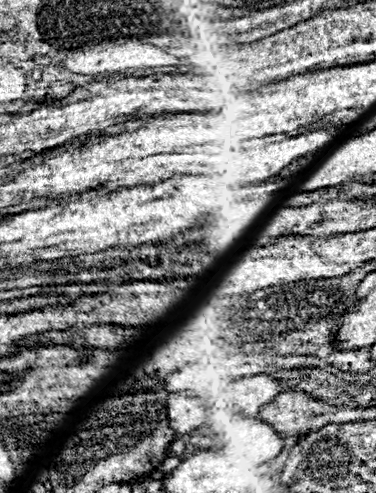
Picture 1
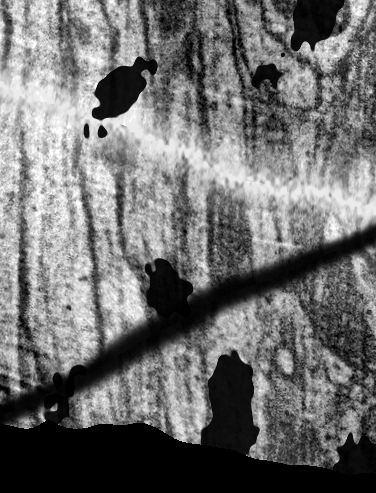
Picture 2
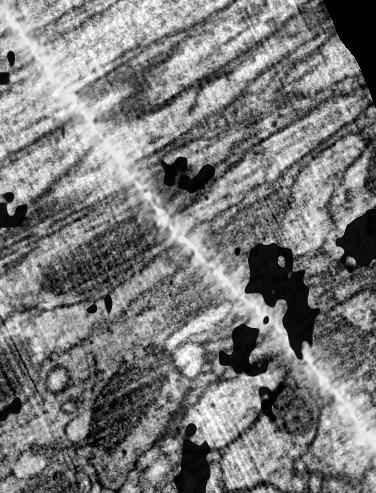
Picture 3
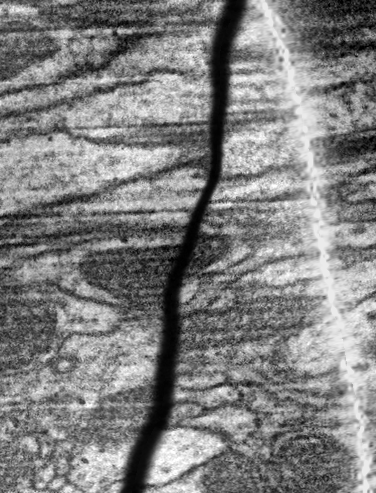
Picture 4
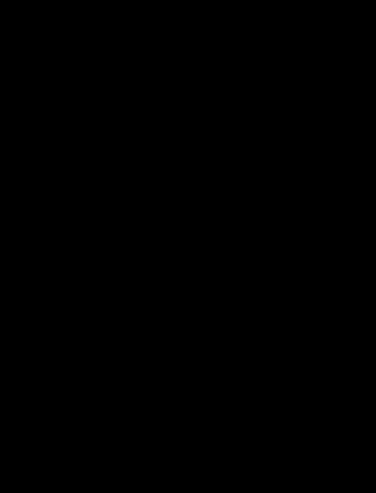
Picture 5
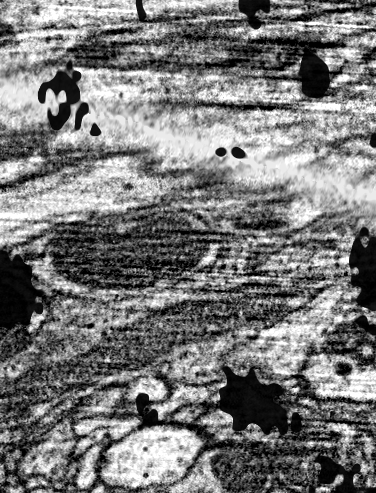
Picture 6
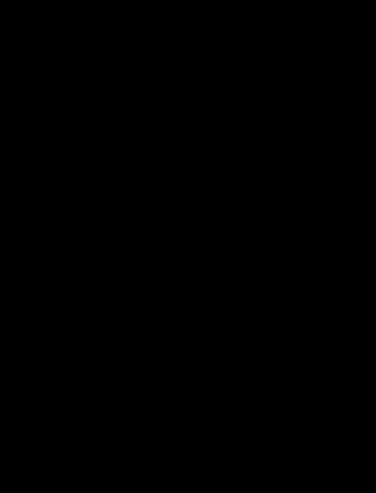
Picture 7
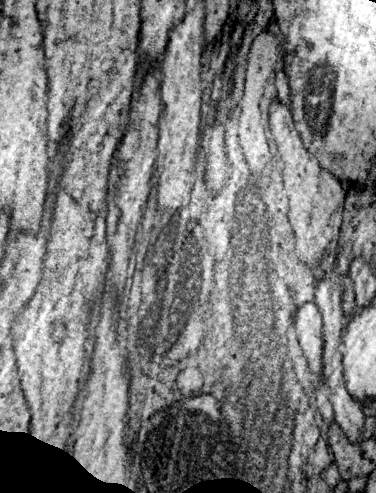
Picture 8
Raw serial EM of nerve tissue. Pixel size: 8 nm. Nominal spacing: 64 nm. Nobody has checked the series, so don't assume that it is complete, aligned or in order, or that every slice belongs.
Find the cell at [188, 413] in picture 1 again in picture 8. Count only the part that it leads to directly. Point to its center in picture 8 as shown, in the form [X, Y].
[309, 324]

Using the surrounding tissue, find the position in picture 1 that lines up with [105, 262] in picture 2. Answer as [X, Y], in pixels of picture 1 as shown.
[167, 191]

